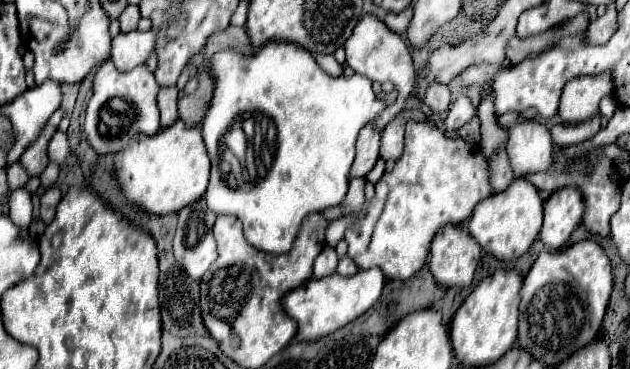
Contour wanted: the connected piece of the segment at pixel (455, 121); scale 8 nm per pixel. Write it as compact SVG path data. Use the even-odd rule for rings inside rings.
M460 95L460 97L450 105L450 111L448 111L448 117L446 117L444 125L446 125L448 131L458 129L458 127L462 127L464 123L468 123L474 115L476 115L476 107L470 103L470 99L468 99L466 95Z

